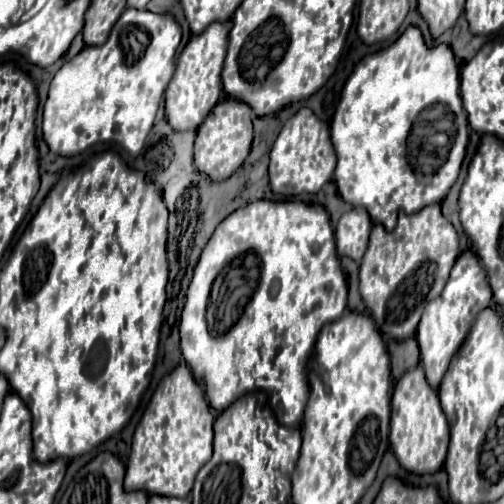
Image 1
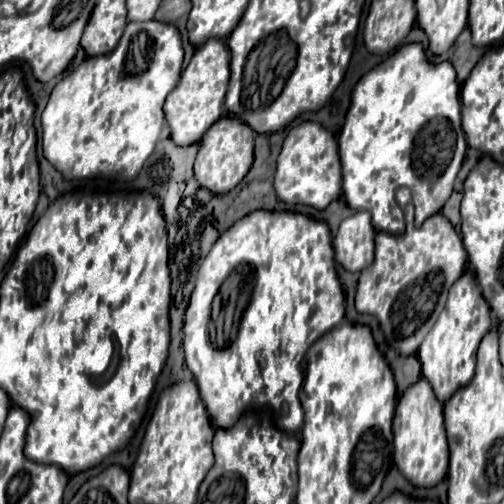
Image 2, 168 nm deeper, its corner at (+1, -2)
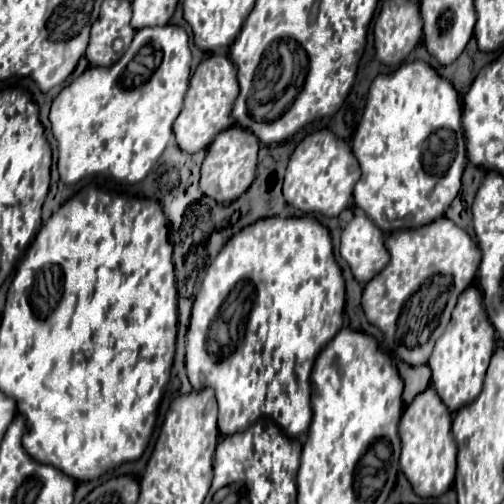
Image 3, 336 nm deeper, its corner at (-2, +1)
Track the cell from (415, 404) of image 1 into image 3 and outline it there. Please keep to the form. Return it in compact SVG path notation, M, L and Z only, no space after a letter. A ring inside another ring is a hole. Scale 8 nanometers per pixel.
M428 387L424 393L418 393L402 413L398 425L398 433L402 441L400 469L412 483L414 493L420 497L438 497L446 493L454 481L456 443L450 427L452 427L452 413L432 387Z

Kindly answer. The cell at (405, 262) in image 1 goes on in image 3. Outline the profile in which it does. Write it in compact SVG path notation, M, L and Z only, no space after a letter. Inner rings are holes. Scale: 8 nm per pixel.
M440 217L422 227L398 229L386 237L390 253L388 265L374 275L362 293L362 309L372 325L384 333L386 345L410 365L422 365L432 353L432 345L450 321L450 311L458 295L474 283L480 249L470 235L448 217Z

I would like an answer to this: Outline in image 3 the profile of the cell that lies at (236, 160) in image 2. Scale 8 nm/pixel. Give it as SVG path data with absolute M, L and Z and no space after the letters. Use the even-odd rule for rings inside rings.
M234 125L234 127L220 131L214 137L214 141L210 143L206 159L202 163L202 177L200 177L202 193L220 201L220 203L230 203L236 197L240 197L256 177L258 149L260 149L258 137L244 127Z

